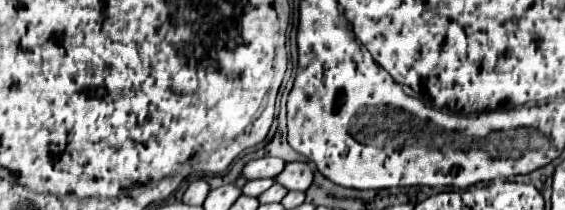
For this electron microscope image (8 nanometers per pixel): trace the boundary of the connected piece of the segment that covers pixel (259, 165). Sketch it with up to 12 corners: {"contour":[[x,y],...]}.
{"contour":[[257,158],[243,166],[245,180],[273,178],[283,170],[279,158]]}

